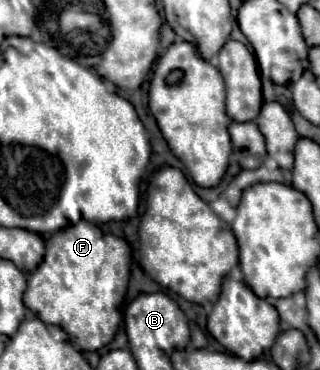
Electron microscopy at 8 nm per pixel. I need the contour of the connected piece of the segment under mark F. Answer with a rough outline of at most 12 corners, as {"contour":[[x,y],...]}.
{"contour":[[85,220],[46,242],[24,304],[84,352],[124,317],[130,246]]}

